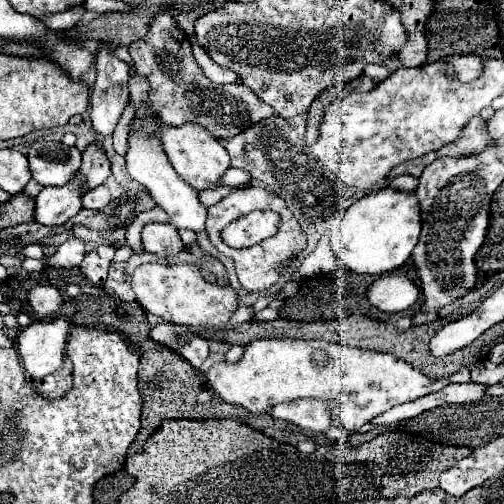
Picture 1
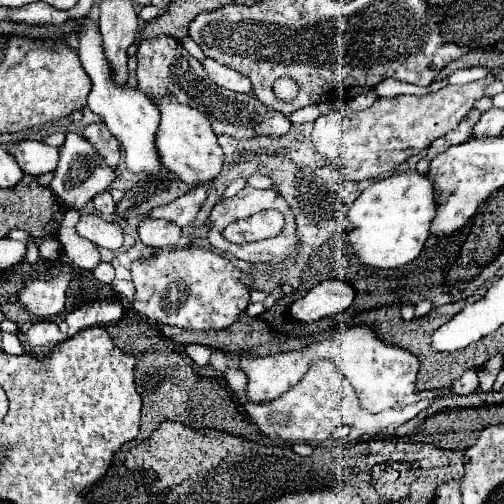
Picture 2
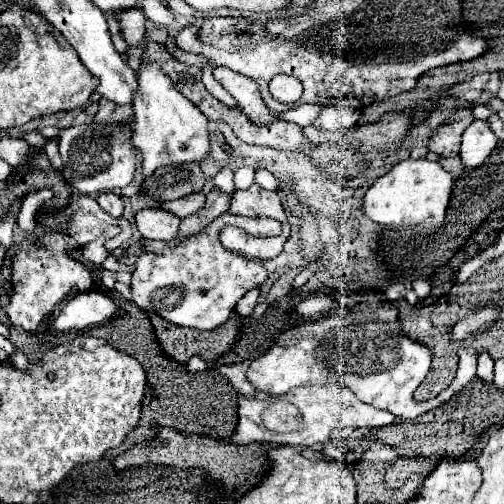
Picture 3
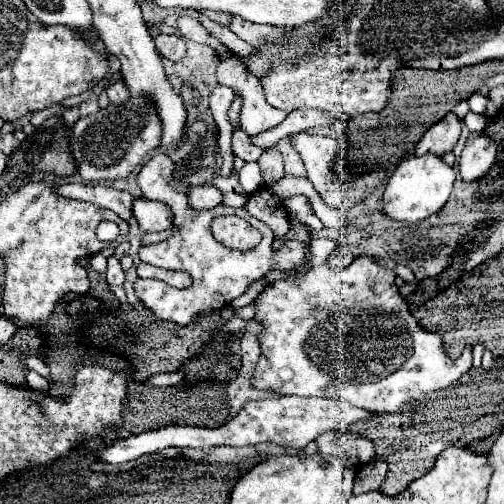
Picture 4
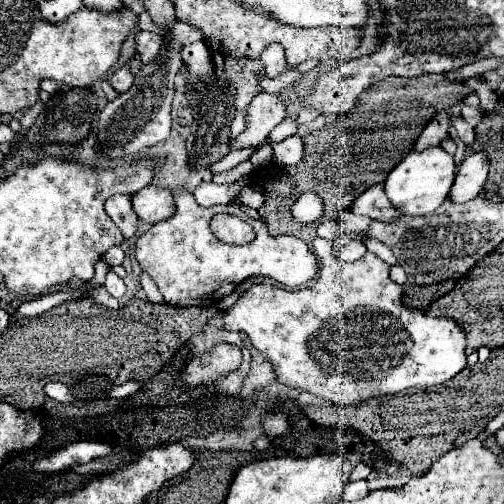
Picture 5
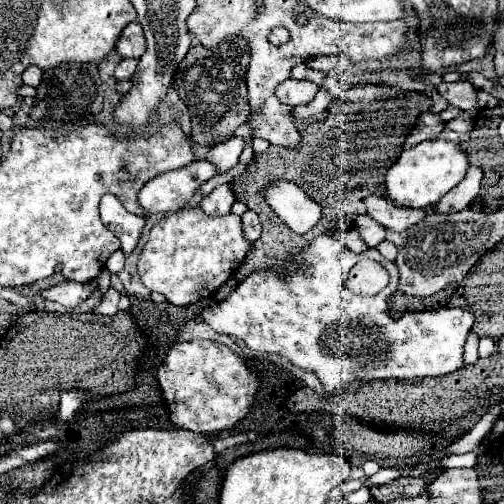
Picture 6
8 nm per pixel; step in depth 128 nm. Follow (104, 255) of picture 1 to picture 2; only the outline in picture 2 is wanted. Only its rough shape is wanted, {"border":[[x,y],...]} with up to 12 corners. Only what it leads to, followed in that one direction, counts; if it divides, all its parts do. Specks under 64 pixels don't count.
{"border":[[108,262],[92,270],[96,280],[110,284],[114,280],[114,268]]}

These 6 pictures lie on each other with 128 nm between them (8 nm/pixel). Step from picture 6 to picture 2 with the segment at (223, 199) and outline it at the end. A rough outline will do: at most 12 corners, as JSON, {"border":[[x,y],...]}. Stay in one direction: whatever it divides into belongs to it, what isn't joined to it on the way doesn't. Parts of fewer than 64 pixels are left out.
{"border":[[206,184],[176,202],[154,208],[152,218],[168,218],[190,228],[206,200]]}

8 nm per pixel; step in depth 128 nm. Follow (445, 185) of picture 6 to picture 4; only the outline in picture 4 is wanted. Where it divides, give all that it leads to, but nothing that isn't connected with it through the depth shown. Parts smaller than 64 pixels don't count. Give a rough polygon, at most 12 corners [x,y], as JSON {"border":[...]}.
{"border":[[408,156],[380,206],[422,222],[442,210],[456,172],[440,156]]}

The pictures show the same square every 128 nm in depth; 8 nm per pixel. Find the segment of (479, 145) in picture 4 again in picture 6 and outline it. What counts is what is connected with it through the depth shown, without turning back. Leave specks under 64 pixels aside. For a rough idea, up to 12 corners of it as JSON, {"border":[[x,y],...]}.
{"border":[[482,170],[468,176],[436,202],[438,214],[468,208],[480,190]]}

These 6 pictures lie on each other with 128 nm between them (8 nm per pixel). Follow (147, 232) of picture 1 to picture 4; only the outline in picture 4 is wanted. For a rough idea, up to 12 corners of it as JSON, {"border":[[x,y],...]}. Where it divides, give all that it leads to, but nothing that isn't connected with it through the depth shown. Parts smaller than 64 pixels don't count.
{"border":[[136,198],[134,218],[144,232],[172,228],[164,202]]}

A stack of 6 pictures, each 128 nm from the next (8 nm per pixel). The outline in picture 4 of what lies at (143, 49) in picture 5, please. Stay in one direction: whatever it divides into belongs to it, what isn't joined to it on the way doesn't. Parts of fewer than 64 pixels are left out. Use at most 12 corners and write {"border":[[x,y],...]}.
{"border":[[152,34],[162,58],[180,60],[186,42],[180,36]]}

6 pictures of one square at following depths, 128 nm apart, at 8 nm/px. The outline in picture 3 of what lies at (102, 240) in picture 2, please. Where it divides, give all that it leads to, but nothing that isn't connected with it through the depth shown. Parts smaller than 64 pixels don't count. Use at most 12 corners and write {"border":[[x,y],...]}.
{"border":[[94,198],[38,212],[34,236],[12,260],[10,324],[34,332],[90,272],[72,250],[120,226],[132,236]]}

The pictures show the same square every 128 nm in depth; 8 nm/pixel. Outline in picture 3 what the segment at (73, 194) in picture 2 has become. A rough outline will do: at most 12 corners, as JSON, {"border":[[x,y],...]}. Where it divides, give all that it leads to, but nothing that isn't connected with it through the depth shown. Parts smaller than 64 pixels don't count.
{"border":[[134,124],[60,134],[64,178],[82,194],[134,178]]}

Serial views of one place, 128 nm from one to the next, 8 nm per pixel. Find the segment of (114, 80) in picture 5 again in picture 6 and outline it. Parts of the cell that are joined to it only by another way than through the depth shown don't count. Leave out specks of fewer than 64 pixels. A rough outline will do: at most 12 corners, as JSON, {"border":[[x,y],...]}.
{"border":[[124,58],[116,66],[116,78],[132,78],[138,68],[136,58]]}

